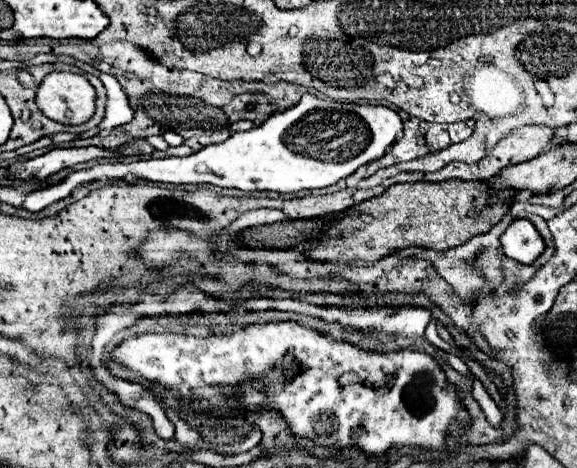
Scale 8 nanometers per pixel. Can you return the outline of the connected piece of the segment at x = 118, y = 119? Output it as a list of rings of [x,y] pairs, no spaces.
[[[81,64],[81,70],[89,72],[89,74],[95,74],[103,82],[103,86],[107,90],[107,108],[105,108],[105,116],[103,116],[103,120],[99,124],[99,130],[117,128],[117,126],[123,126],[127,122],[131,122],[133,110],[131,110],[131,106],[127,102],[125,92],[121,90],[119,82],[111,74],[103,74],[103,72],[95,70],[89,64]]]

